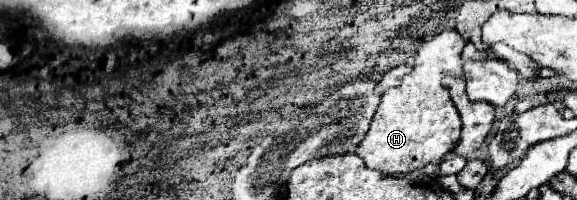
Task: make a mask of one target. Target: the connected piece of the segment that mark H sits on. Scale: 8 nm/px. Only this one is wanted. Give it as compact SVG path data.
M447 28L417 50L413 72L401 80L399 88L391 88L383 94L365 138L355 146L365 166L389 174L407 174L427 164L441 164L443 156L455 148L461 132L461 118L457 110L437 110L439 102L435 92L447 90L441 86L445 74L463 74L463 46L465 40L461 34L455 28Z

